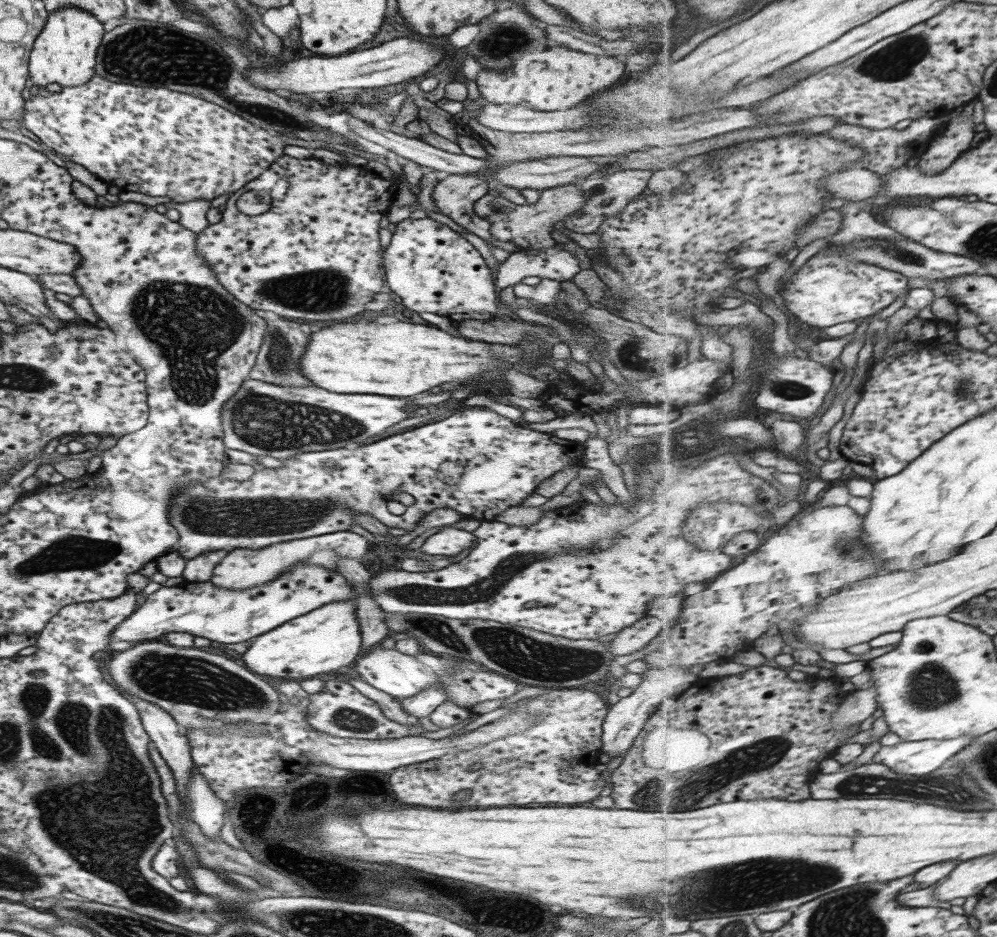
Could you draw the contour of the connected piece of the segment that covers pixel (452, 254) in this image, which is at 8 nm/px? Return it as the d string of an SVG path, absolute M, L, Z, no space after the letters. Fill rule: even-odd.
M427 217L421 220L407 218L397 223L383 252L382 266L389 291L399 296L401 304L413 312L433 312L447 317L451 322L465 319L491 320L497 317L493 272L467 240L437 220Z

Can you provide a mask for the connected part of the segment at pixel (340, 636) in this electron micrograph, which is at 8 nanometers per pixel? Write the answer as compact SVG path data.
M337 601L296 616L251 639L251 645L240 655L239 663L261 676L294 681L351 666L361 646L354 607L351 601Z

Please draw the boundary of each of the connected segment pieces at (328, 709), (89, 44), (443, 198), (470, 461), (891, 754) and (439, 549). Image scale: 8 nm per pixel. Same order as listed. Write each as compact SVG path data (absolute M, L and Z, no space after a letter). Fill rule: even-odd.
M327 680L316 694L307 696L309 704L305 711L305 722L319 732L341 739L376 740L399 739L405 736L421 735L421 726L401 726L381 713L378 704L353 689L347 682Z
M57 8L49 12L41 32L32 42L28 56L28 73L33 90L45 92L45 85L55 82L61 87L85 84L94 74L95 55L104 35L101 21L81 8Z
M464 174L464 175L445 175L443 180L440 180L437 185L435 185L433 192L431 193L431 198L439 209L437 212L443 214L443 216L448 216L454 223L456 223L461 228L467 230L471 234L479 237L487 243L491 243L494 247L498 249L507 251L507 253L513 253L515 251L515 244L513 242L499 242L499 240L493 240L489 232L490 224L485 222L483 219L478 218L474 214L474 209L472 204L479 198L481 198L487 191L487 180L490 180L488 174Z
M471 408L471 410L463 410L463 412L455 412L451 416L447 416L445 420L439 420L435 424L425 424L421 428L403 432L403 434L395 434L389 438L383 438L379 442L367 442L367 444L359 445L358 447L348 448L334 448L328 451L320 450L315 452L302 452L296 455L284 458L279 468L264 468L255 471L245 481L233 481L224 479L219 475L213 478L208 478L205 482L188 482L188 484L181 485L181 491L177 491L175 497L170 499L170 507L168 510L168 521L170 525L177 531L178 539L175 546L172 548L181 555L185 560L189 560L199 553L207 552L210 550L218 551L232 551L233 548L248 548L258 549L269 544L280 543L281 541L309 538L312 536L319 536L322 534L329 534L330 532L339 532L343 530L349 531L349 526L354 524L352 521L352 512L362 512L368 514L375 520L381 522L386 527L395 527L406 530L407 533L415 528L418 520L431 510L435 508L451 508L457 512L461 518L473 519L478 522L491 521L492 517L496 517L500 512L506 508L514 507L523 501L527 496L535 492L537 484L543 482L545 478L549 478L555 472L559 472L562 468L569 464L576 464L580 467L585 466L584 445L569 440L563 440L555 437L550 433L537 432L529 430L527 427L522 427L510 419L507 419L495 412L489 412L485 408ZM398 490L410 495L415 499L412 505L405 508L405 511L400 515L393 515L387 511L385 502L387 496L391 495L394 491Z
M959 736L955 740L930 739L882 746L872 762L889 766L896 774L923 777L942 768L975 740L974 736Z
M445 525L426 538L419 551L423 554L429 554L429 556L444 554L449 557L455 556L461 550L475 544L477 544L477 540L470 532L457 529L453 525Z

